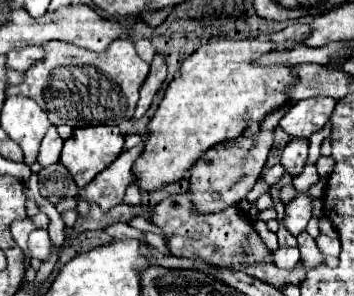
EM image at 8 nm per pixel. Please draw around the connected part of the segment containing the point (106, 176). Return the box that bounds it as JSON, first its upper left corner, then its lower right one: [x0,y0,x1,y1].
[80,141,144,211]

